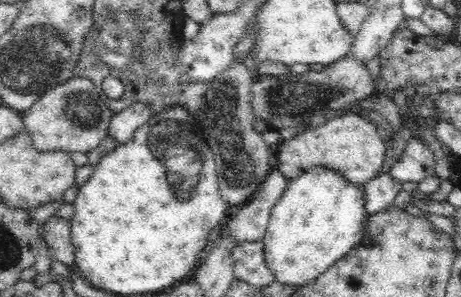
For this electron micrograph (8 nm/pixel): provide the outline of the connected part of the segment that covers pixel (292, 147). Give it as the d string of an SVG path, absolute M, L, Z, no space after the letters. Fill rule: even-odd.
M358 113L328 119L319 127L308 130L290 140L282 140L274 167L288 181L308 172L314 165L334 169L352 184L363 186L376 177L384 162L385 144L376 126Z

